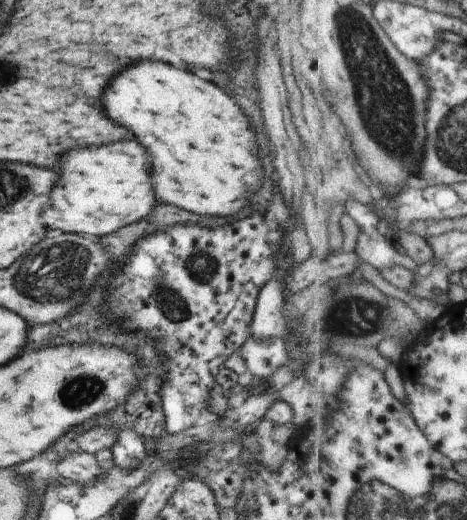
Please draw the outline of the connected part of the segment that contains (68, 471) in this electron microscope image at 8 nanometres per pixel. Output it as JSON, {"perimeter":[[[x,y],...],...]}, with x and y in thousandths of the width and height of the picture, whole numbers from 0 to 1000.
{"perimeter":[[[184,869],[150,871],[128,890],[131,917],[154,929],[167,929],[171,937],[184,937],[188,929],[206,925],[223,904],[210,898],[203,875]]]}

